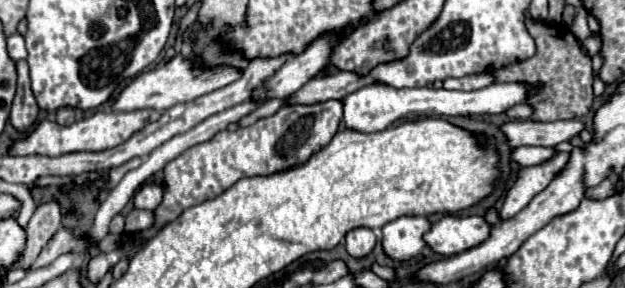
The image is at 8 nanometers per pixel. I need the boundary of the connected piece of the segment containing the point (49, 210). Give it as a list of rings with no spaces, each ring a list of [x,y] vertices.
[[[55,198],[39,206],[33,214],[33,218],[27,224],[27,244],[25,244],[25,254],[23,254],[23,270],[29,270],[35,258],[39,256],[41,248],[51,240],[51,236],[57,232],[61,226],[61,214],[59,214],[59,204]]]

